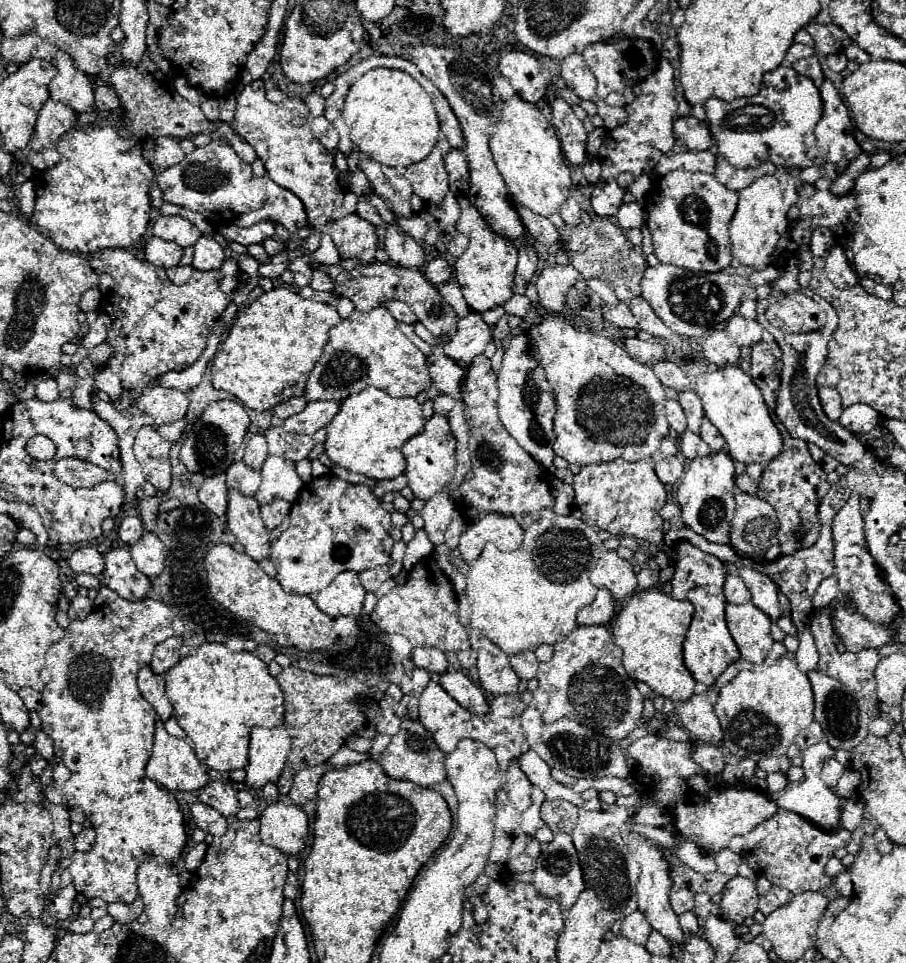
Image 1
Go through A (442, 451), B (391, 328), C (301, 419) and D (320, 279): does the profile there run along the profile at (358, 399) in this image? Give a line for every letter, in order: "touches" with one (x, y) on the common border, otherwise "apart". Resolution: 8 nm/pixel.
A: touches (406, 441)
B: touches (380, 390)
C: touches (334, 415)
D: apart

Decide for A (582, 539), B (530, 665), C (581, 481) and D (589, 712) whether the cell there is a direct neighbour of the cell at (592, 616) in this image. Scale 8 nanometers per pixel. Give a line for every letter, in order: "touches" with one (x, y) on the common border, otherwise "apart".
A: touches (585, 606)
B: apart
C: apart
D: touches (593, 624)

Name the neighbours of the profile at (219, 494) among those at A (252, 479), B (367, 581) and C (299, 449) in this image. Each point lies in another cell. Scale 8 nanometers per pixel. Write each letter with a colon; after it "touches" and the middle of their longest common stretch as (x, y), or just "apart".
A: touches (225, 482)
B: apart
C: apart

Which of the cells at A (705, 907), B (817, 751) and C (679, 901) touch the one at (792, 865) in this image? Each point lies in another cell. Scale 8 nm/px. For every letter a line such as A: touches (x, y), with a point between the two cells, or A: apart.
A: apart
B: touches (808, 821)
C: apart

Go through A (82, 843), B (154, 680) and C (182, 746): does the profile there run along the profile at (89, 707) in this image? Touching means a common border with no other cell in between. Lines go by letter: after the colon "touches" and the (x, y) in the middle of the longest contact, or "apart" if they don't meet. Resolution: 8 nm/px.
A: touches (93, 844)
B: touches (142, 695)
C: touches (149, 758)

